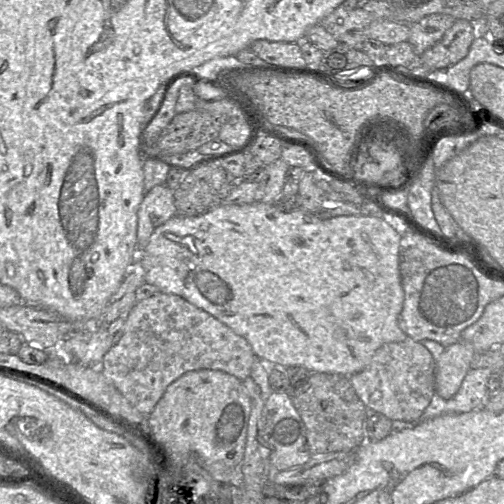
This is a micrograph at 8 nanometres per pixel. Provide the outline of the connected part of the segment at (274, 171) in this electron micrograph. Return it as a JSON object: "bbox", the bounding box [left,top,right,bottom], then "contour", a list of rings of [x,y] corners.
{"bbox":[255,158,289,204],"contour":[[[281,158],[266,165],[256,178],[259,188],[255,202],[276,204],[283,193],[289,165]]]}

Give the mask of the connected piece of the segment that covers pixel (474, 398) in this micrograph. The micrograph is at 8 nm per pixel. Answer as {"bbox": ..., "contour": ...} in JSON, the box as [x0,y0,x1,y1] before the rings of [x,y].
{"bbox":[391,368,493,432],"contour":[[[489,368],[470,369],[458,392],[451,399],[445,400],[435,392],[430,404],[418,419],[411,422],[394,420],[391,423],[392,432],[412,429],[440,415],[467,413],[483,407],[489,397],[487,382],[492,373],[493,370]]]}

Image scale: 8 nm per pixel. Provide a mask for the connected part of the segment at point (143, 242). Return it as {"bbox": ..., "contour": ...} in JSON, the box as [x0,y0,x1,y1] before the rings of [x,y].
{"bbox":[137,183,176,255],"contour":[[[166,183],[154,186],[145,193],[137,216],[138,255],[148,244],[154,230],[176,215],[173,190]]]}

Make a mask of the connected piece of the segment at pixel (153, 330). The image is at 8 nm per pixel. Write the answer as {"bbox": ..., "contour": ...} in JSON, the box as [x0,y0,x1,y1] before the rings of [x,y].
{"bbox":[100,292,257,415],"contour":[[[158,292],[136,301],[126,315],[124,333],[104,355],[100,371],[140,413],[149,415],[168,385],[188,371],[218,370],[244,380],[257,360],[248,341],[218,319],[175,294]]]}

